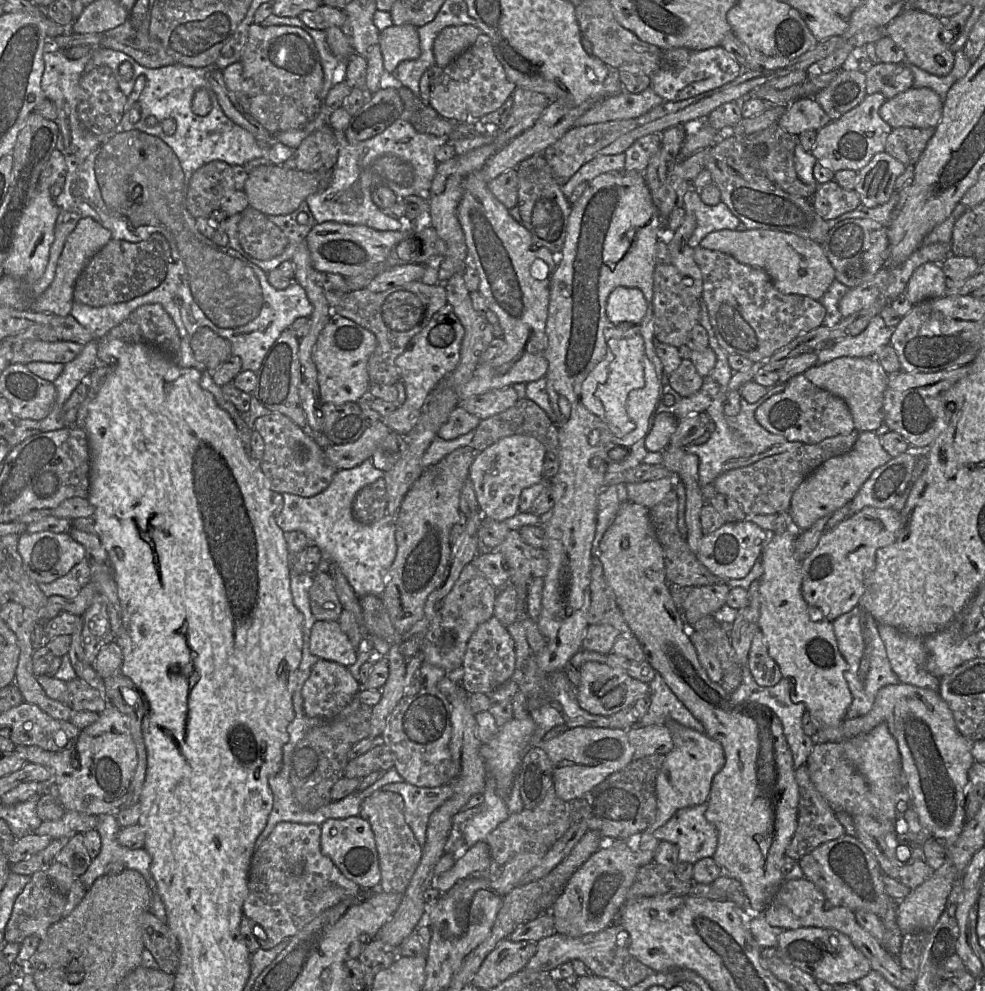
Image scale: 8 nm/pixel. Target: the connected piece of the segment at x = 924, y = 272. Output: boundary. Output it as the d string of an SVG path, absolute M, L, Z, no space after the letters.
M926 262L920 265L911 276L905 295L914 305L926 299L944 296L946 288L941 264Z

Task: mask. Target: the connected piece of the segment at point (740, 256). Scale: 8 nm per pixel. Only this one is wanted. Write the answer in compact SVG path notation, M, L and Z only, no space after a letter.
M723 229L707 234L699 246L728 254L738 262L765 271L774 287L783 294L796 294L820 300L835 278L835 270L822 244L792 233L767 229L744 231Z

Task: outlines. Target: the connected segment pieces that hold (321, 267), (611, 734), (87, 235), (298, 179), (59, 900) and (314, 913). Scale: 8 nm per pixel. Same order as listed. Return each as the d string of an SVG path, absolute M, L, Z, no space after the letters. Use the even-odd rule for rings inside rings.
M429 213L403 223L397 231L379 231L364 225L350 225L334 221L317 223L306 237L314 268L321 273L340 274L343 277L357 276L377 263L384 261L401 241L414 237L413 230L430 226Z
M575 727L540 746L552 763L555 792L566 802L581 797L609 775L626 767L633 761L634 754L627 731L619 728Z
M91 217L79 220L75 229L67 237L59 257L55 277L50 286L29 304L29 309L39 313L68 316L73 305L74 285L90 259L112 239L111 231Z
M261 165L249 173L244 191L249 206L265 215L286 215L295 211L306 198L325 191L332 181L332 170L304 172L284 168L282 165Z
M45 869L35 872L13 905L10 919L6 925L4 941L21 944L29 936L42 940L49 927L62 919L66 894L59 891L51 882Z
M280 822L254 852L248 874L248 893L243 902L243 915L254 921L254 934L261 949L269 950L284 939L293 937L322 912L362 890L322 853L320 838L320 825Z

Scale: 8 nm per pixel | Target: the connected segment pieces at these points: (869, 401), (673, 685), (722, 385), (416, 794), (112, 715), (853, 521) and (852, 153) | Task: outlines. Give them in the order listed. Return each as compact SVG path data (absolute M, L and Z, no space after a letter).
M840 357L816 365L803 374L815 386L829 391L846 402L857 431L873 432L884 422L883 402L888 374L875 357Z
M629 500L622 502L614 522L607 529L600 542L598 557L603 565L605 579L615 596L617 605L621 609L624 619L629 625L631 633L638 639L639 643L641 644L646 655L646 661L658 674L662 676L671 691L685 705L691 714L704 726L705 734L719 742L724 750L725 764L712 780L711 789L707 800L708 807L705 812L705 818L715 826L718 833L717 847L712 858L720 867L722 873L740 882L742 891L748 900L748 909L750 910L750 913L763 914L764 910L773 898L776 890L785 880L783 874L781 873L781 866L785 857L785 850L790 844L797 827L799 788L795 779L795 769L793 765L792 753L787 744L782 723L776 714L765 705L756 702L733 703L731 701L730 694L723 689L721 684L715 683L709 679L705 669L699 662L693 644L691 643L689 637L686 635L687 628L686 623L684 624L682 613L676 608L670 594L669 583L665 575L663 550L657 540L654 528L651 524L649 509Z
M700 298L699 303L701 307L699 323L706 330L709 338L709 347L713 349L717 358L716 365L710 373L710 377L719 385L718 393L713 397L712 403L706 411L716 425L715 431L706 443L684 447L685 452L695 454L699 458L698 476L701 489L703 486L712 484L724 472L749 466L769 456L799 449L804 443L791 442L781 435L773 434L763 428L755 419L756 409L773 395L784 391L787 383L777 383L774 387L769 388L768 392L755 403L748 403L744 398L741 398L741 409L738 415L726 417L724 406L728 396L728 384L734 371L728 363L729 354L721 348L713 332L707 305L703 298Z
M397 782L386 784L380 790L396 792L403 797L405 821L422 847L426 843L430 815L453 794L449 784L418 787L408 782Z
M112 704L106 705L96 722L81 730L71 749L50 752L39 747L16 746L10 754L51 771L65 811L96 816L115 813L122 807L138 762L130 731L130 718Z
M865 507L851 514L819 539L816 548L803 560L801 593L807 604L822 610L824 617L833 622L856 607L865 593L868 579L875 568L876 551L892 544L900 534L902 517L894 508Z
M881 93L867 94L855 108L817 131L816 143L811 152L813 156L834 172L858 172L864 168L875 154L884 151L885 141L893 130L879 115L879 109L886 100Z

